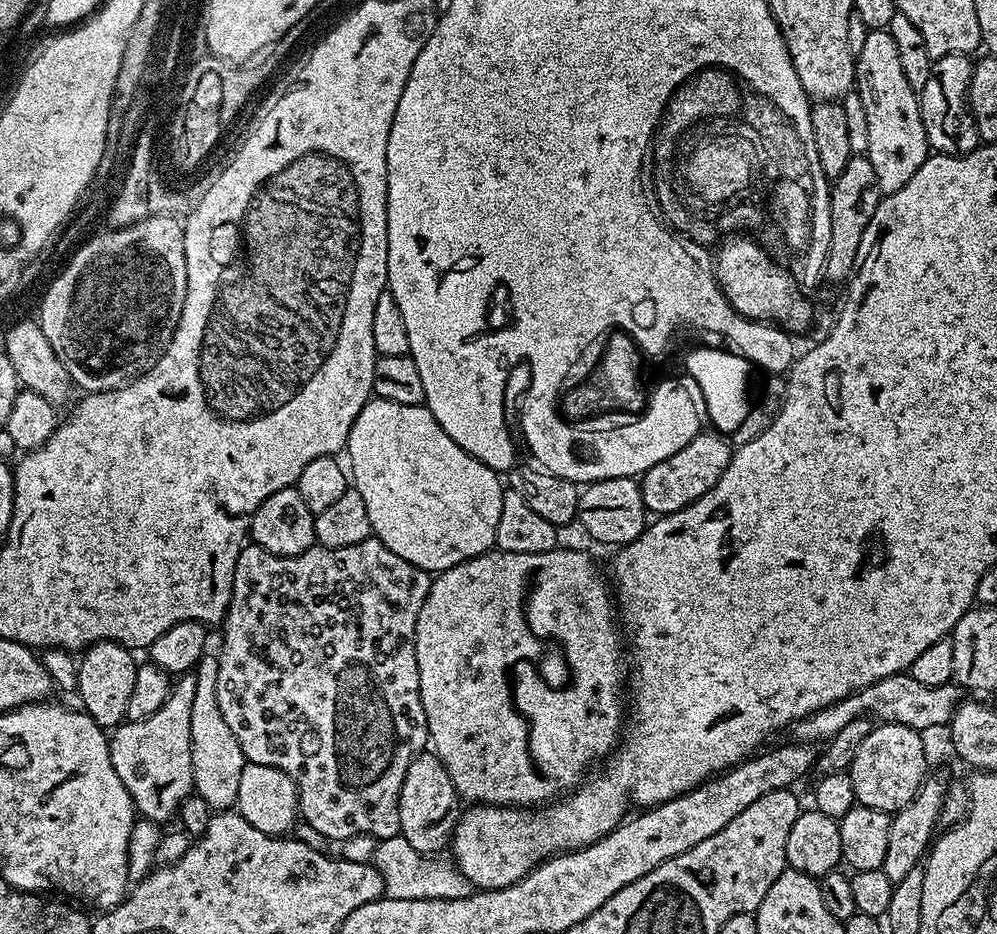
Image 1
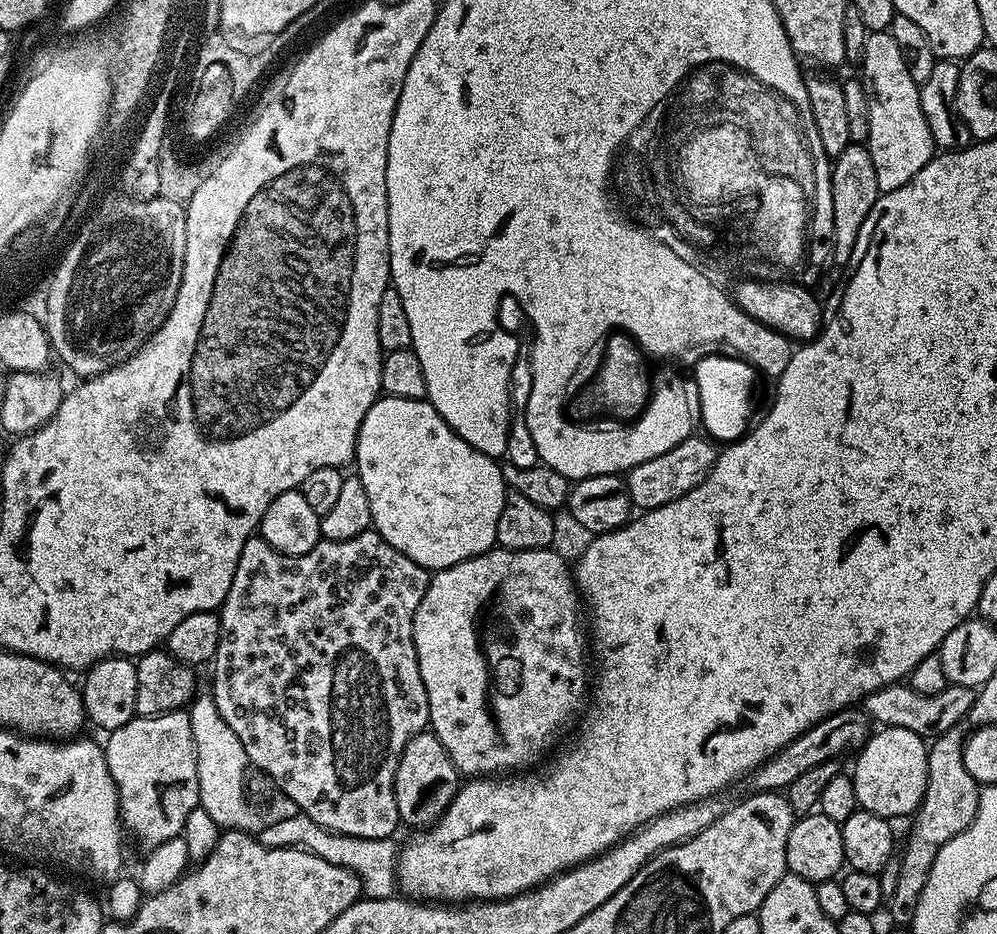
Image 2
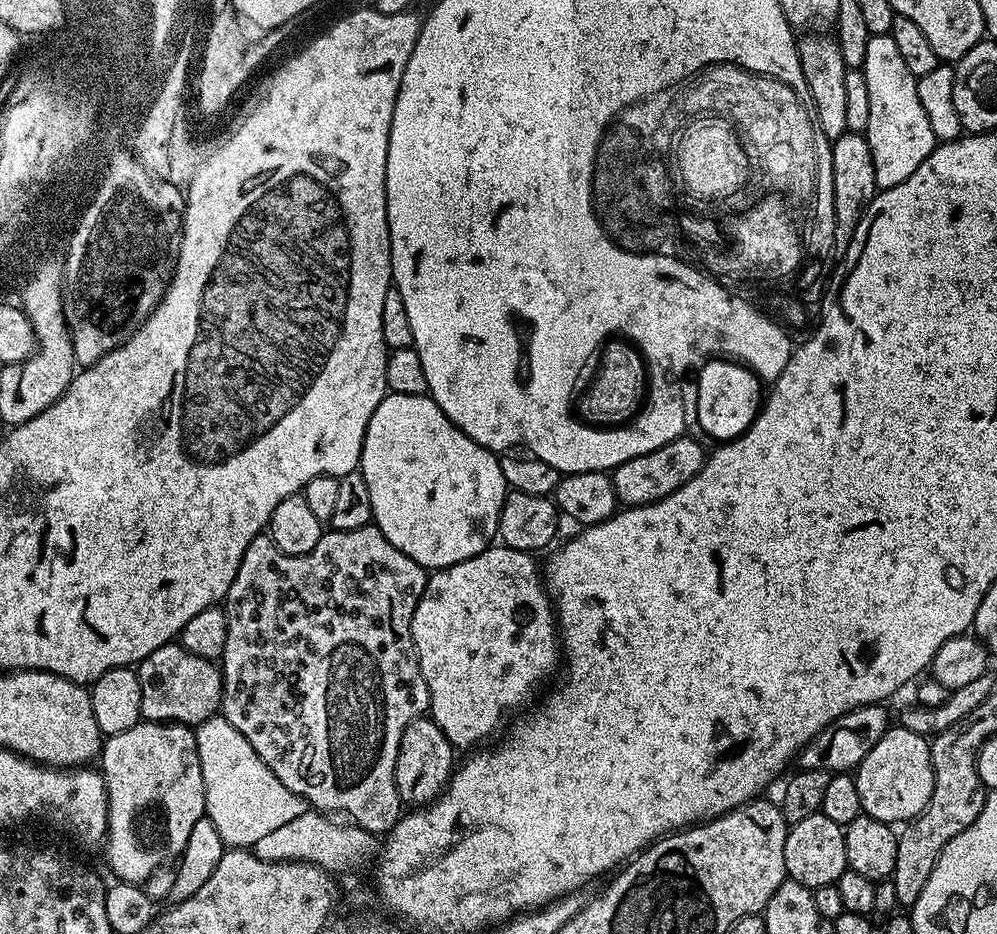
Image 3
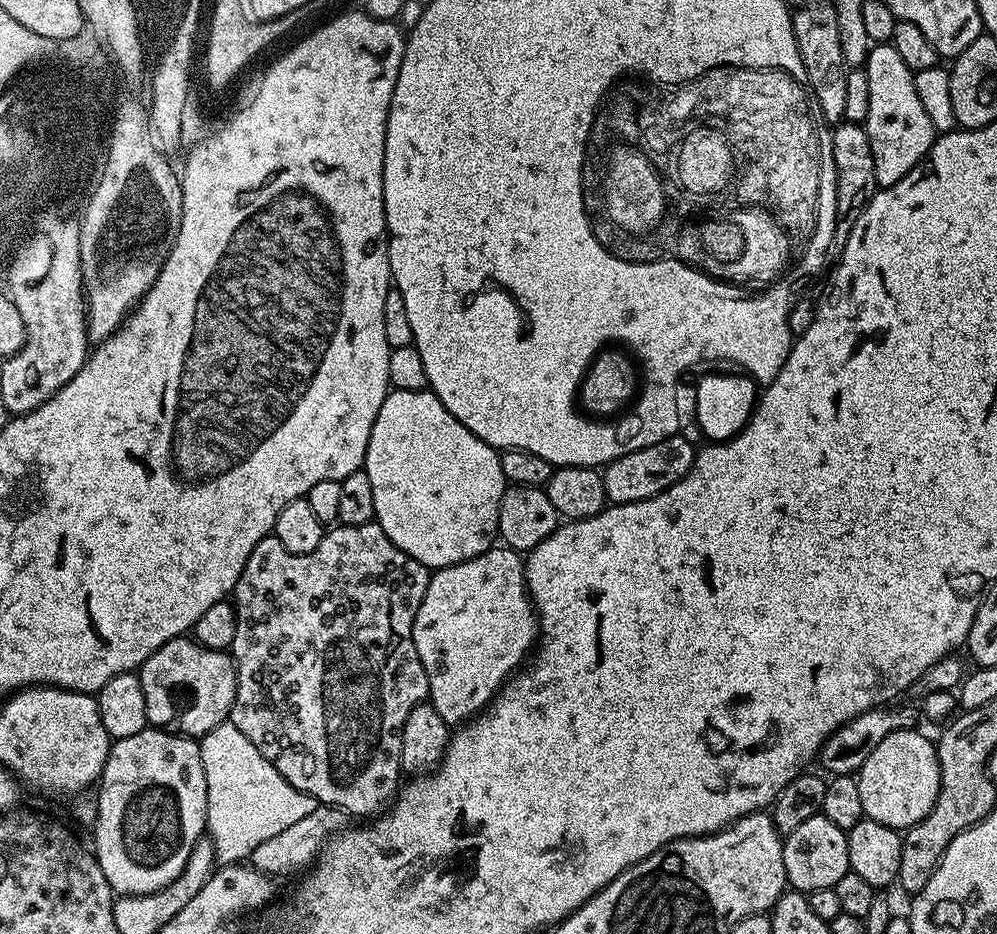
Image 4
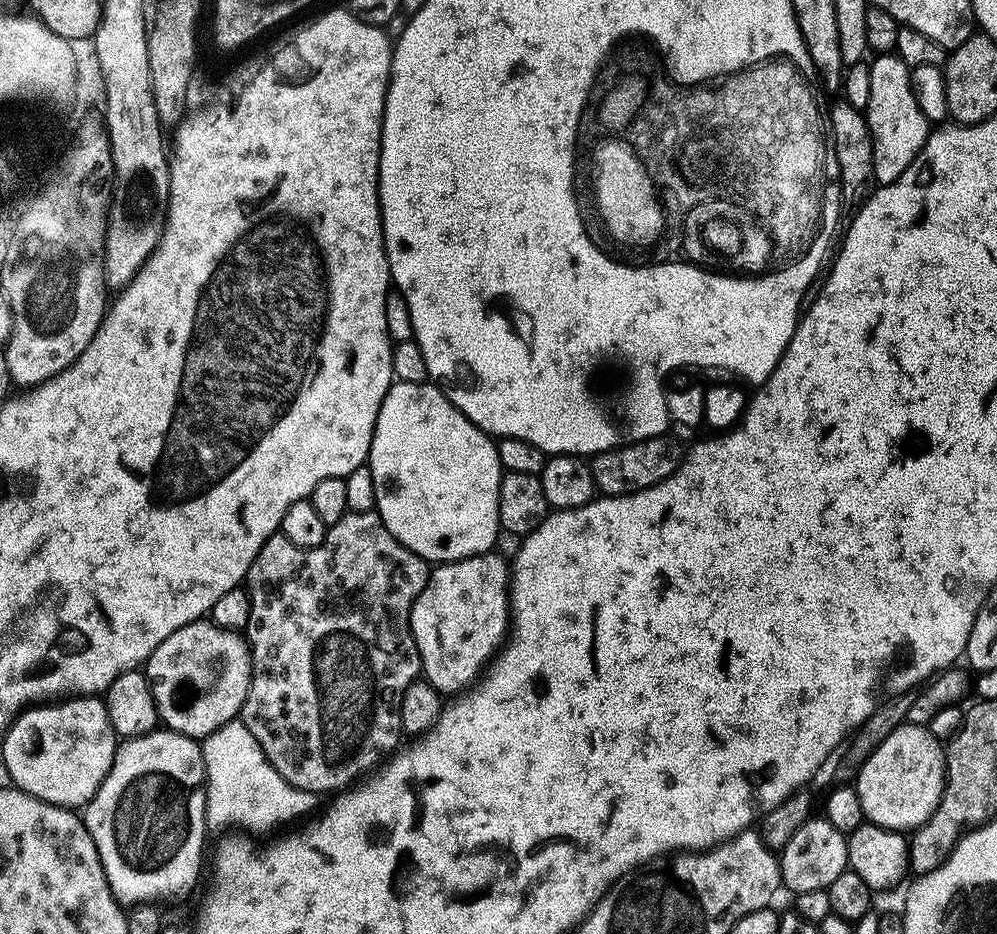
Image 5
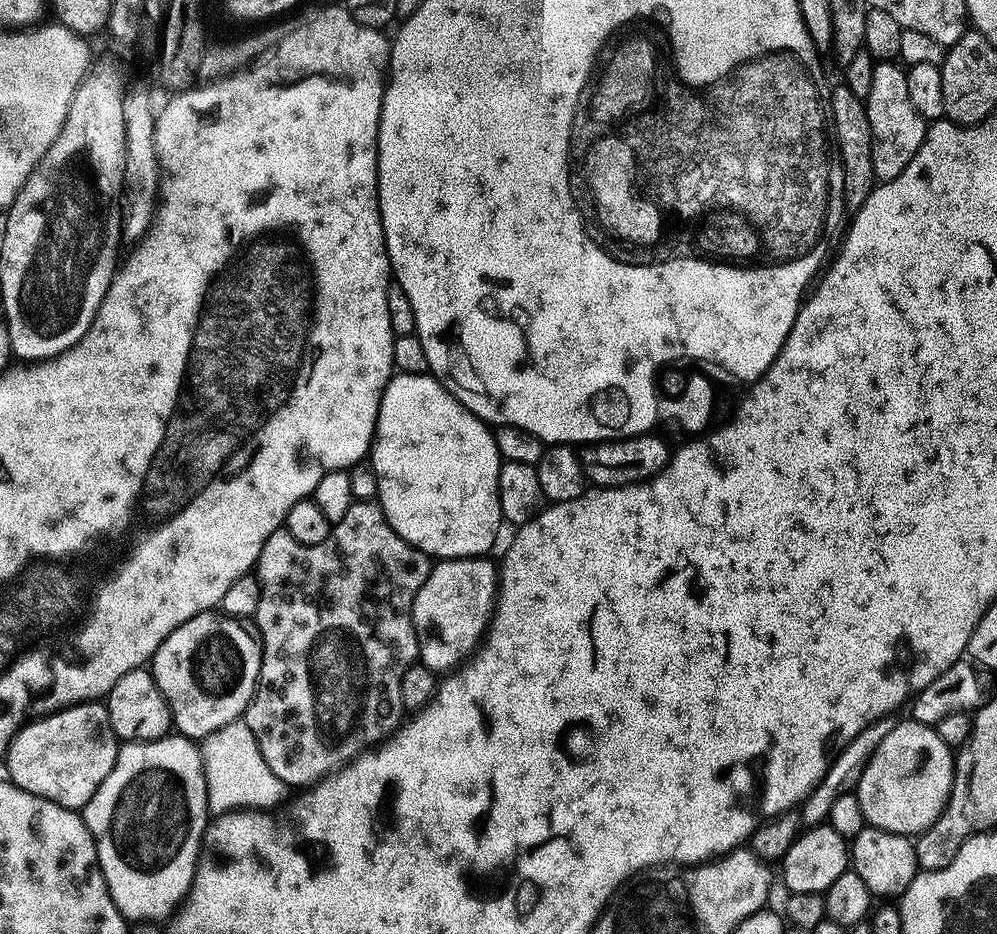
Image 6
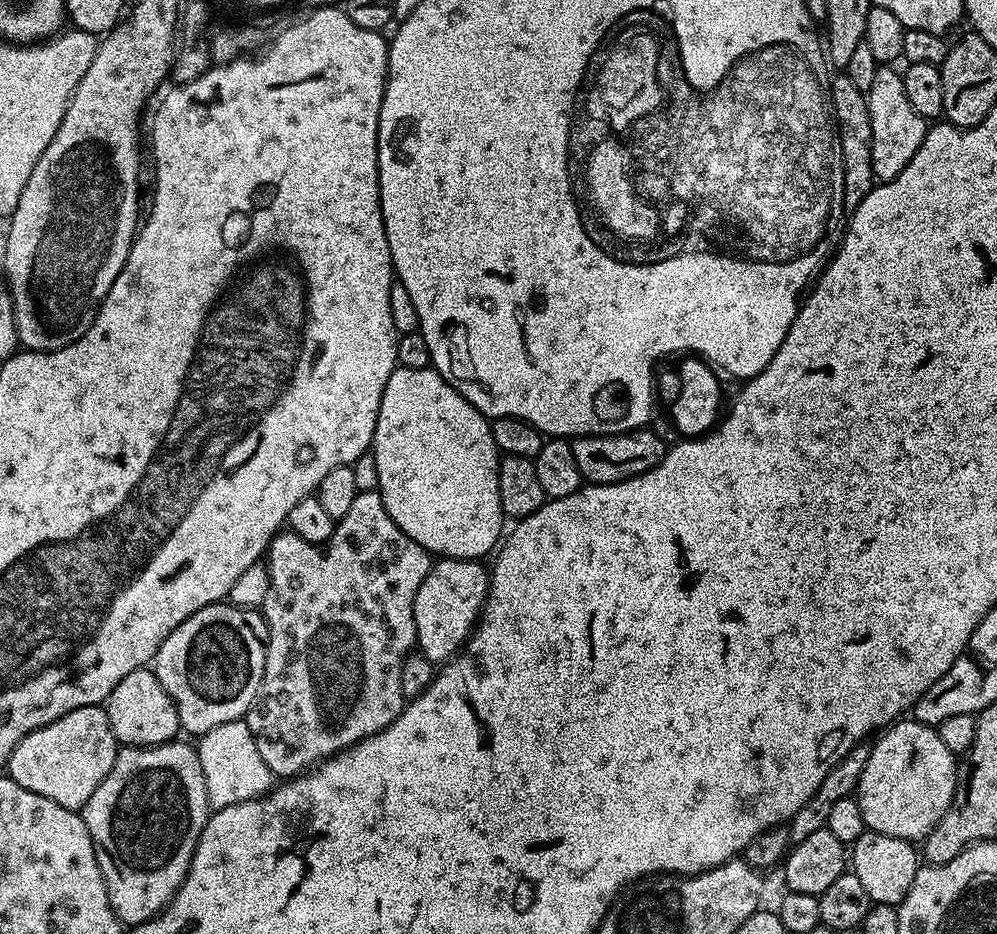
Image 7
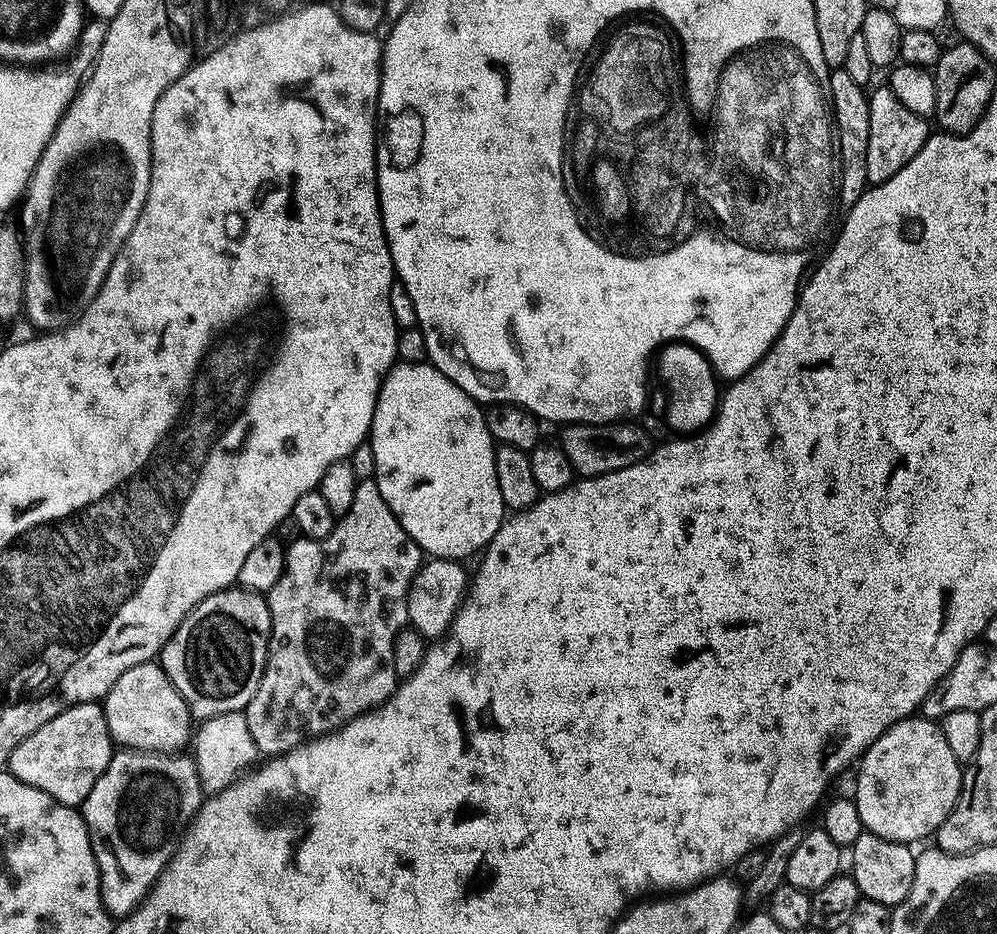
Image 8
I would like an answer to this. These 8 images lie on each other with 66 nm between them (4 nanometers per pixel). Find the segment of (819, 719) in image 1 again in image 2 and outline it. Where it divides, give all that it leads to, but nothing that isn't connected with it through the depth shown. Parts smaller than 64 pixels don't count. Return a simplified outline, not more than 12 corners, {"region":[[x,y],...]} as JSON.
{"region":[[907,683],[865,696],[877,725],[935,738],[963,725],[977,689],[918,694]]}

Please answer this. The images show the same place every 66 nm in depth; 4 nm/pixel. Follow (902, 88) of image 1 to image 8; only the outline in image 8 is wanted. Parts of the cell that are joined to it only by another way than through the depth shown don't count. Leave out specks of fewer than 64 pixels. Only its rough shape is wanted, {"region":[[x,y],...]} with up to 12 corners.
{"region":[[891,88],[871,89],[869,185],[894,178],[922,150],[929,121]]}

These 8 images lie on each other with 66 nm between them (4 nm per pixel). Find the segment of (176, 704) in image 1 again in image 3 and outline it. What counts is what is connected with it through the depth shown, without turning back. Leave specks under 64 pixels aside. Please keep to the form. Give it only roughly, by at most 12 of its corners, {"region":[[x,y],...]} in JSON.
{"region":[[196,733],[103,741],[108,864],[139,885],[206,816]]}

